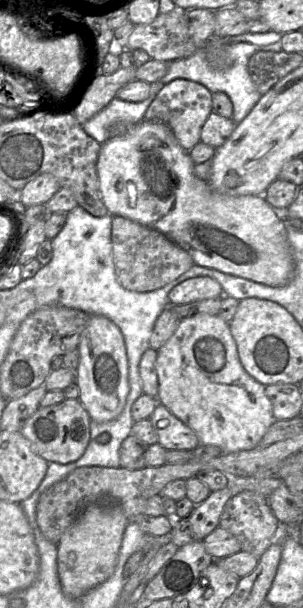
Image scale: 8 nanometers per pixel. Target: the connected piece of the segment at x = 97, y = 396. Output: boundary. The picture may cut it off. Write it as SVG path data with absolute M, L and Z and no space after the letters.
M90 315L77 349L79 364L74 382L79 386L78 399L91 420L106 422L117 418L124 409L130 390L126 346L119 327L104 316Z

